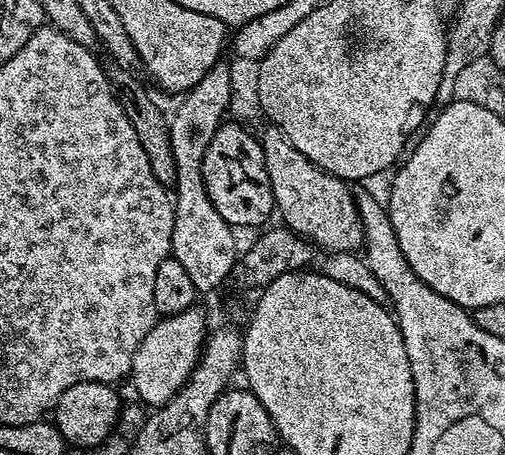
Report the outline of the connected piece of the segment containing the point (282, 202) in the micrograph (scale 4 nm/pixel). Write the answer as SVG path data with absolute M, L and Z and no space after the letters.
M269 124L266 127L265 131L260 131L259 141L267 164L273 204L279 218L281 214L280 221L318 251L331 254L360 251L365 242L365 229L357 216L358 199L353 198L349 191L352 189L342 179L307 160L278 126Z

